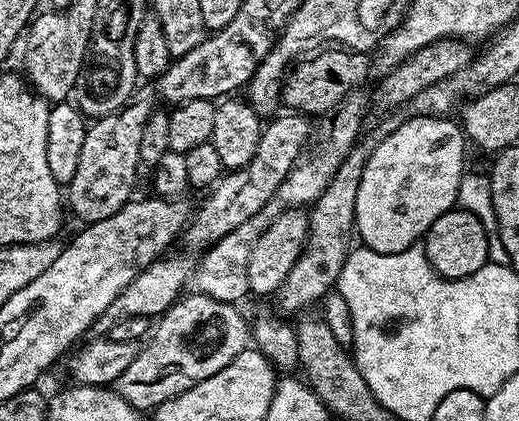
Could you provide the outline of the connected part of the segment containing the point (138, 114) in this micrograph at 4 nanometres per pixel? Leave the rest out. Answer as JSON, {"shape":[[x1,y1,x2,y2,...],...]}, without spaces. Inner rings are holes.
{"shape":[[140,95,134,96,124,109,96,118,86,128,83,155,75,179,67,187,67,205,73,208,81,223,92,223,115,215,134,196,133,180,139,174,139,141,147,123,151,106]]}

